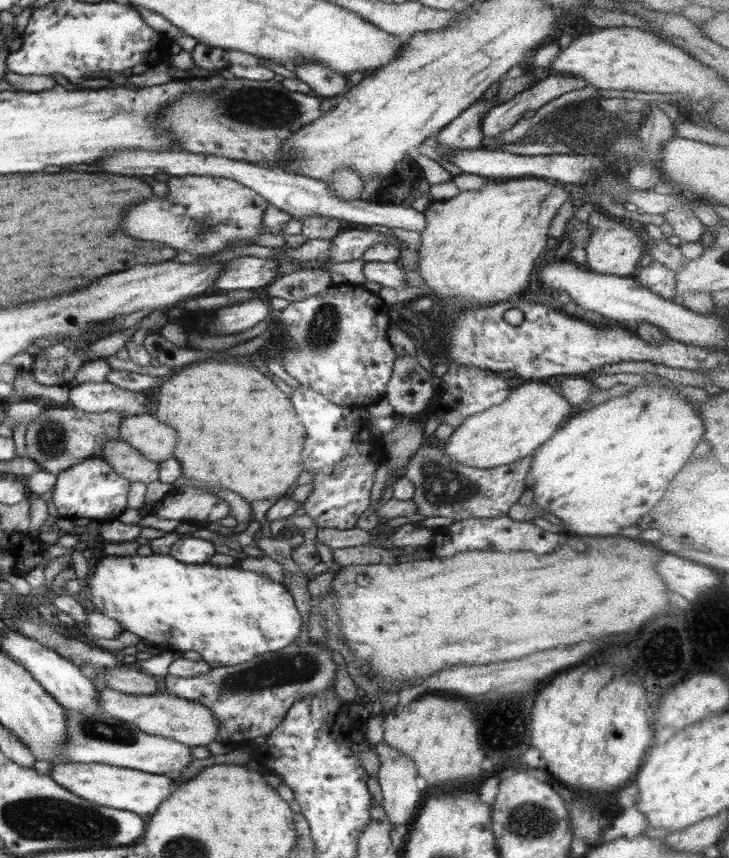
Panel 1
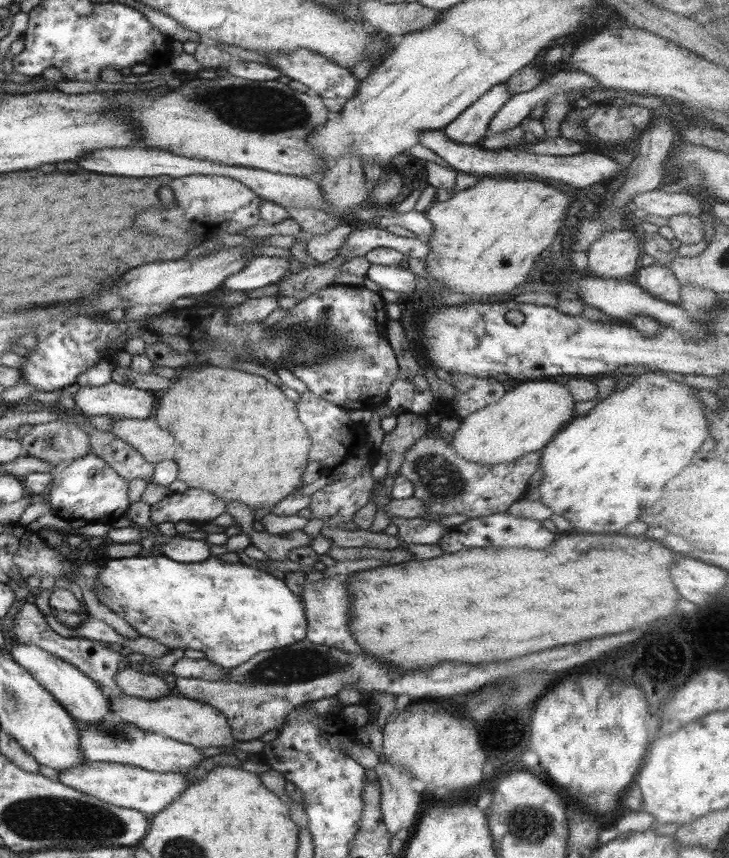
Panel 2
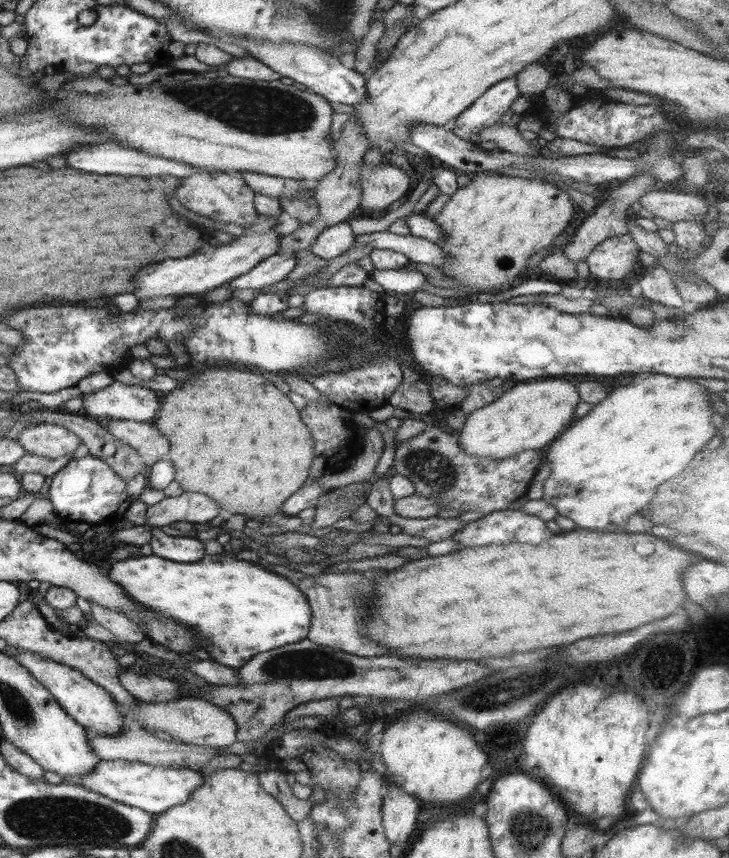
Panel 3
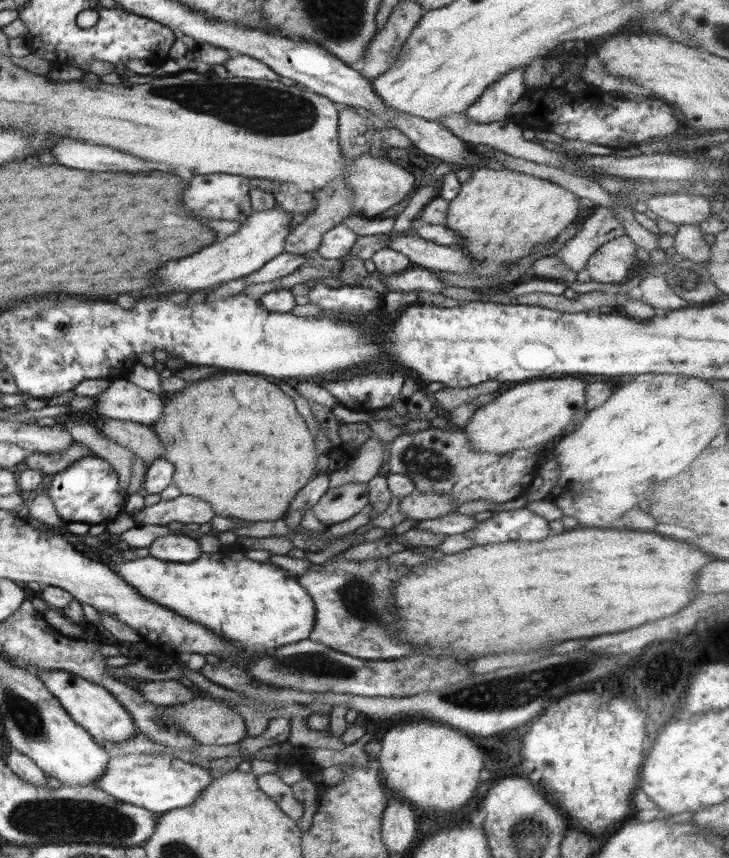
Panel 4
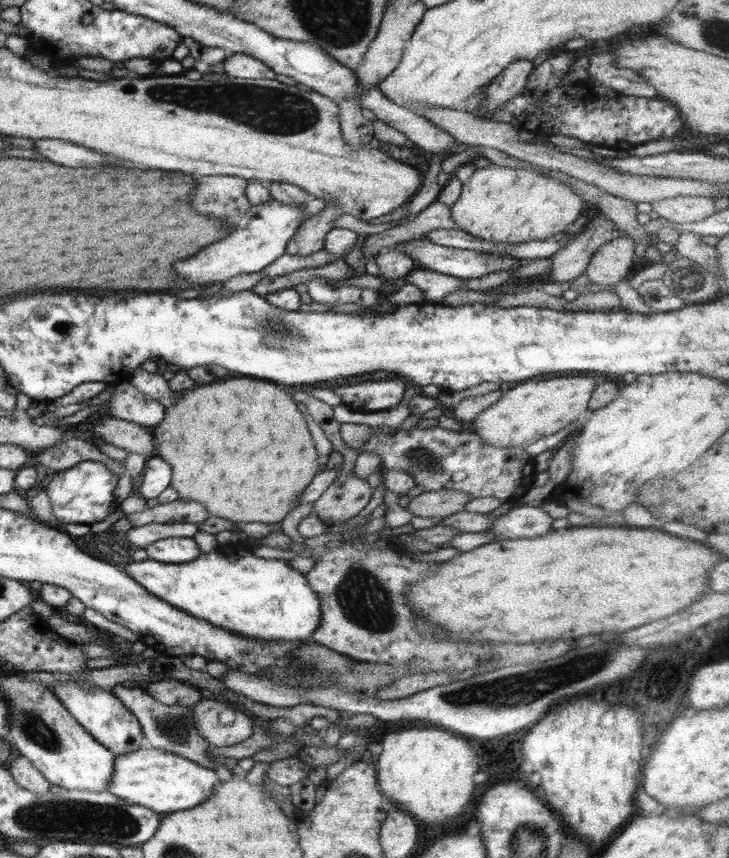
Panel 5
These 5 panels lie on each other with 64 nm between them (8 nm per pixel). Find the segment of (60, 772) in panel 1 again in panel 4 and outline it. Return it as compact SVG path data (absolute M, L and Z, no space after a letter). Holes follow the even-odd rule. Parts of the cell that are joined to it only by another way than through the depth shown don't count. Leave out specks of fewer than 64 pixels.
M128 753L110 757L106 764L106 772L94 782L94 786L126 804L134 804L161 814L170 812L174 808L184 808L194 804L196 798L210 786L212 780L209 769L190 762L184 763L172 755Z

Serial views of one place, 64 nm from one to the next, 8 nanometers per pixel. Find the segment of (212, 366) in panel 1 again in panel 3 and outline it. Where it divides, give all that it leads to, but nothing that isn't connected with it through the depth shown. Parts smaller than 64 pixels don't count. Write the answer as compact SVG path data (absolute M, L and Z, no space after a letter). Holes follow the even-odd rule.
M208 368L202 374L196 372L190 374L188 380L184 380L180 384L180 388L176 388L176 392L170 392L161 395L160 412L154 420L154 424L171 444L171 460L176 470L175 480L182 486L184 492L200 492L206 494L208 498L212 498L220 508L232 512L232 514L246 514L246 516L272 516L278 513L282 508L282 504L302 488L302 484L307 484L308 474L310 474L310 466L314 460L314 439L310 436L310 430L306 428L306 424L300 420L300 412L298 408L290 402L290 398L278 390L274 384L270 384L266 378L250 374L250 372L240 372L240 370L232 370L232 368Z

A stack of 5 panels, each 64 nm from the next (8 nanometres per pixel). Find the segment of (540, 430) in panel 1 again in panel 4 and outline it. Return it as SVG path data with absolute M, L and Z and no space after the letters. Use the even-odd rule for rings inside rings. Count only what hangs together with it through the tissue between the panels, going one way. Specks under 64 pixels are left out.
M575 378L522 382L510 390L500 391L492 401L482 405L468 420L465 433L468 443L478 451L504 454L518 448L542 446L569 431L576 412L585 407L586 381Z

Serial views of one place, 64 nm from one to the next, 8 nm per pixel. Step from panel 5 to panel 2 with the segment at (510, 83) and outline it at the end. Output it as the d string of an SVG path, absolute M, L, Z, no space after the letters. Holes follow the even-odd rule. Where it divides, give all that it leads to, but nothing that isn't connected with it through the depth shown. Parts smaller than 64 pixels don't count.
M496 84L468 106L456 120L444 127L444 133L459 143L480 145L487 137L488 126L504 104L512 98L507 84Z

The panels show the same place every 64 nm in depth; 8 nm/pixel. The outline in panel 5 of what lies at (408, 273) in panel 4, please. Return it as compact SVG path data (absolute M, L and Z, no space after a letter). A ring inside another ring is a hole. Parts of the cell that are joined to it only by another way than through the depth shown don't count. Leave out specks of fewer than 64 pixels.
M416 268L406 276L406 284L416 285L427 300L440 301L442 298L467 288L464 279L440 274L430 269Z

